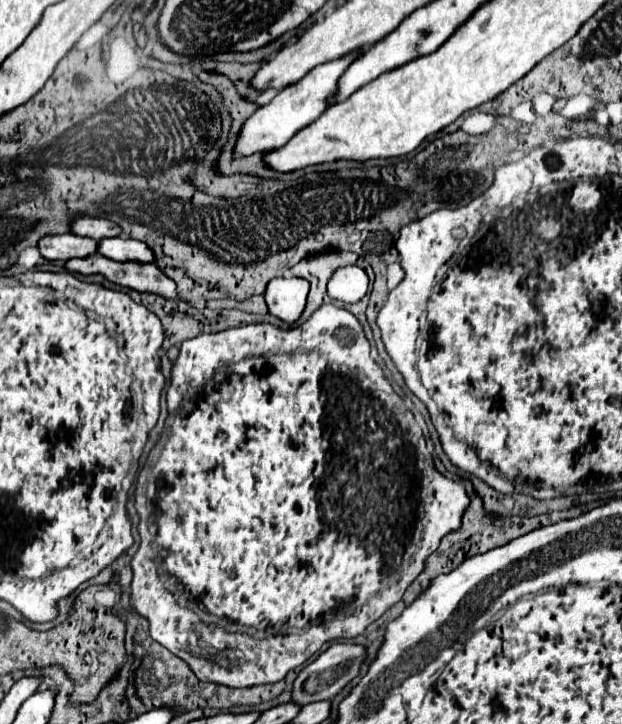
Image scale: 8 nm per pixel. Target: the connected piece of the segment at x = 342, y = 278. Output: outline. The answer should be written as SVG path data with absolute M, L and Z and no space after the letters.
M347 266L347 268L339 268L333 274L333 278L327 284L327 294L333 300L351 304L351 302L359 302L367 294L367 286L369 286L367 274L359 266Z

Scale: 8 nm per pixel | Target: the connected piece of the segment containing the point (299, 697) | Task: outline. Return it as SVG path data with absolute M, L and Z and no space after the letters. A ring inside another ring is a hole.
M335 642L331 644L315 662L305 666L297 680L293 682L293 700L297 704L309 704L317 700L327 700L339 694L353 678L361 674L361 666L367 660L367 648L363 644L349 644L349 642Z

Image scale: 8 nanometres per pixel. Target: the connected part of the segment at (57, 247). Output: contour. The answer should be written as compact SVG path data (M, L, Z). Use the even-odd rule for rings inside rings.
M73 232L67 234L53 234L43 236L39 240L39 252L47 260L71 260L71 258L85 258L95 254L97 242L77 236Z

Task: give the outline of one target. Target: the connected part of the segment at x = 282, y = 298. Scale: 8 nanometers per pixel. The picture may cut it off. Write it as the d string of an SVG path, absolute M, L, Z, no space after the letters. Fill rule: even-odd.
M273 278L265 290L265 302L269 314L293 324L305 310L309 294L309 282L305 278Z

